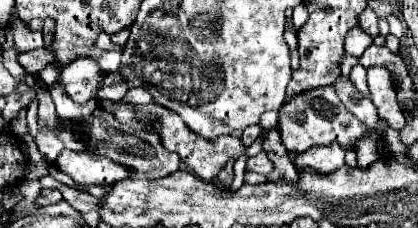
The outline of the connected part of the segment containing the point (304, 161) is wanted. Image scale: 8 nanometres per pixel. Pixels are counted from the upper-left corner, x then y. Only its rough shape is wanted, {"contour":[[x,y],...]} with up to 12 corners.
{"contour":[[336,142],[296,155],[298,171],[310,167],[332,173],[344,166],[346,152]]}

